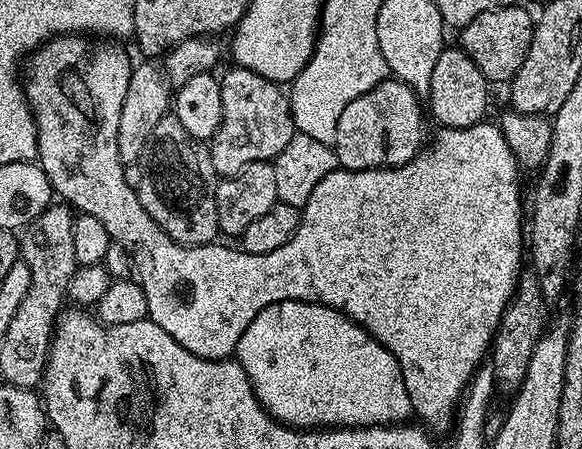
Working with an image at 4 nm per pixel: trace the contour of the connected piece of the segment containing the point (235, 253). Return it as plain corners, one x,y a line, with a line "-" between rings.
56,35
51,41
44,42
27,58
22,77
24,95
28,99
28,106
32,109
32,114
36,117
38,164
42,167
42,171
46,171
46,179
50,179
53,194
61,202
71,206
76,213
94,215
94,219
100,220
105,225
106,231
110,231
112,242
119,243
130,254
135,280
139,281
146,295
146,307
150,320
158,323
158,327
162,327
162,331
166,331
166,335
170,335
170,339
174,339
179,345
186,347
186,351
190,351
202,359
223,361
235,354
238,339
242,339
242,331
246,331
246,327
250,327
250,319
254,319
254,315
258,315
258,311
270,307
270,303
309,301
319,305
328,305
357,321
371,337
378,339
378,343
382,343
382,347
386,347
386,351
390,351
400,360
402,379
406,379
406,391
410,395
413,414
417,418
420,416
419,420
429,430
451,430
468,383
485,360
486,354
491,350
496,328
500,325
500,320
510,299
516,293
516,281
522,272
520,260
524,261
526,257
526,209
525,206
524,209
520,206
522,170
517,165
516,156
510,151
510,143
506,143
499,124
481,123
474,127
462,127
461,129
441,128
440,134
432,142
429,140
414,159
410,159
404,165
394,165
391,169
336,168
332,173
326,175
311,192
309,201
300,209
300,222
296,228
296,234
286,243
282,243
282,247
278,247
278,251
266,251
266,255
254,255
244,252
239,247
231,249
228,245
220,245
221,243
179,245
177,241
170,239
170,235
166,235
166,231
162,231
162,227
158,227
158,223
154,223
154,219
150,219
146,207
142,207
139,192
132,189
130,183
126,183
124,178
126,165
121,161
118,151
120,142
118,115
122,115
122,99
126,99
126,87
130,87
130,75
134,68
134,61
124,54
124,49
120,45
123,44
112,39
93,39
88,35

